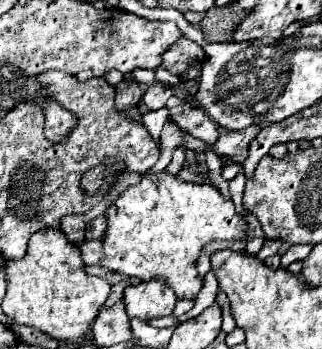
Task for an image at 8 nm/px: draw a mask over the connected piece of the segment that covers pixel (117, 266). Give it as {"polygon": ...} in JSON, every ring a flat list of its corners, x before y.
{"polygon":[[159,172,159,174,143,174,141,182,129,186,117,200,105,210,107,232,103,238,103,254,101,266,107,270,115,270,127,276,137,276,143,282,151,278,163,278,177,294,177,298,195,300,199,290,203,288,203,280,197,276,195,260,201,254,201,248,213,240,247,240,247,220,235,212,231,200,225,200,221,192,211,184,191,184,181,180,179,176]]}

